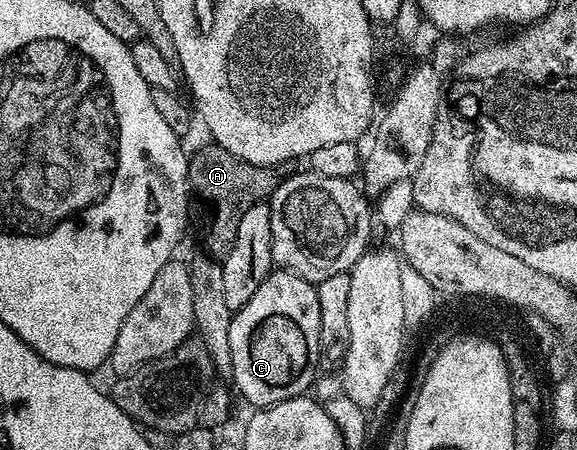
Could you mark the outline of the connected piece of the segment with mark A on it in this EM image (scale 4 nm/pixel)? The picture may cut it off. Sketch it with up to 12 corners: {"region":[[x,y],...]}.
{"region":[[215,143],[188,159],[204,200],[207,256],[230,255],[238,223],[278,184]]}

